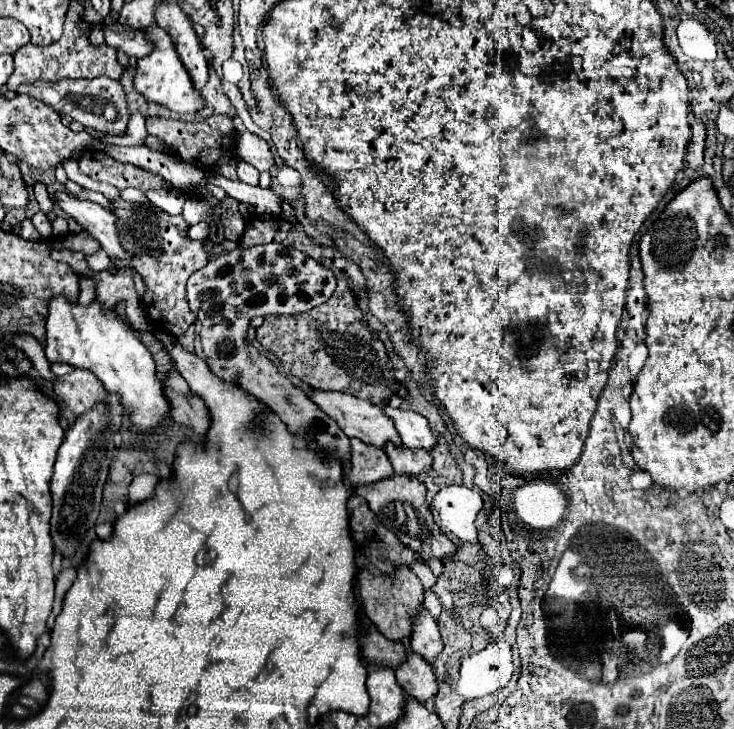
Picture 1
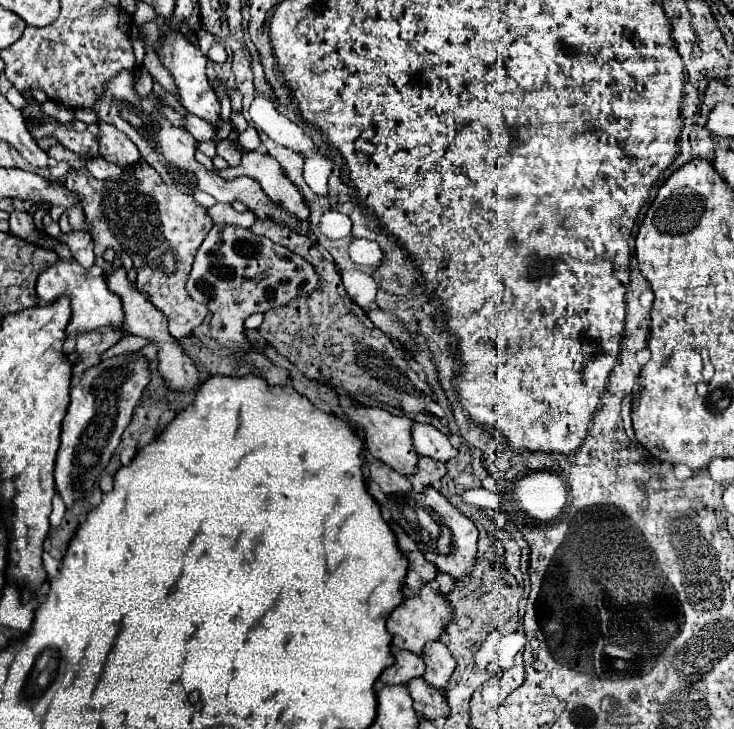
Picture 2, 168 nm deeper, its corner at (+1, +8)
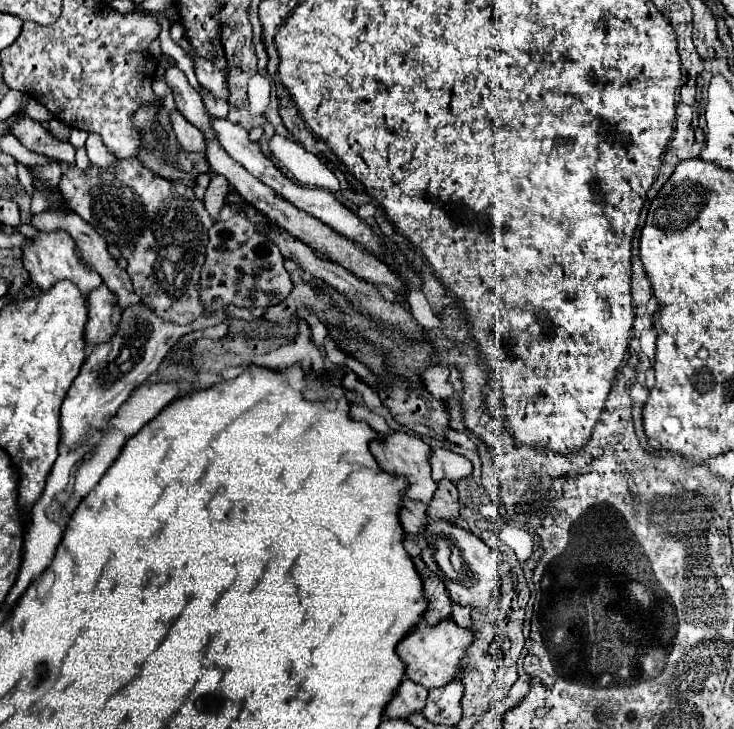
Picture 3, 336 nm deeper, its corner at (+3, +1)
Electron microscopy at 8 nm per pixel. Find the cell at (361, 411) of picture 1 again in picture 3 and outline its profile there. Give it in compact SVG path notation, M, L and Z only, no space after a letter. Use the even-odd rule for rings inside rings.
M392 432L392 434L386 434L380 440L372 440L370 442L370 452L374 454L374 458L378 460L378 464L384 470L388 470L390 474L394 474L398 478L404 478L408 482L408 488L404 490L404 494L408 498L430 502L430 498L436 490L436 482L430 476L430 464L428 464L430 446L428 444L424 444L420 438L410 436L406 432Z

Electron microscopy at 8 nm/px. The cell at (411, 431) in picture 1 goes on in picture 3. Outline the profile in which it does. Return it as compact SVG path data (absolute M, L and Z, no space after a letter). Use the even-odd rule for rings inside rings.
M432 448L430 466L432 466L432 478L436 482L440 482L442 478L456 482L472 472L472 462L448 448Z

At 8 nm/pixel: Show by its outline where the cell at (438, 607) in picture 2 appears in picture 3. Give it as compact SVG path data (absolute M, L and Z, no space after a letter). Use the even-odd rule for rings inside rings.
M440 620L436 626L416 626L410 634L406 634L398 646L396 654L406 664L406 676L426 688L444 686L448 680L456 676L460 670L460 660L464 656L464 650L472 642L472 632L466 628L460 628L454 620Z

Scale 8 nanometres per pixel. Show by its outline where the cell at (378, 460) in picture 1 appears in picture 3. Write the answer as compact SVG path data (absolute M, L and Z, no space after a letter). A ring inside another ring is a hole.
M412 500L412 508L402 504L398 514L400 514L400 522L406 534L416 534L426 524L426 504L420 500Z

